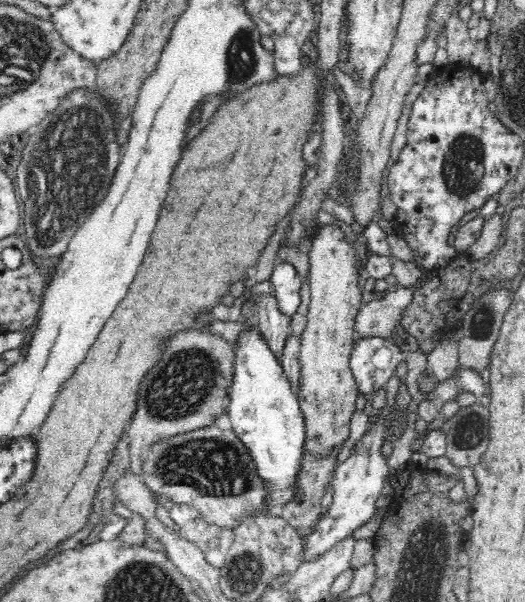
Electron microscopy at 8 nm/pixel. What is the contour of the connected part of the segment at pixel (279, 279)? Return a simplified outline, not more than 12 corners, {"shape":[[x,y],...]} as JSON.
{"shape":[[277,259],[270,281],[280,311],[292,317],[301,304],[301,280]]}

